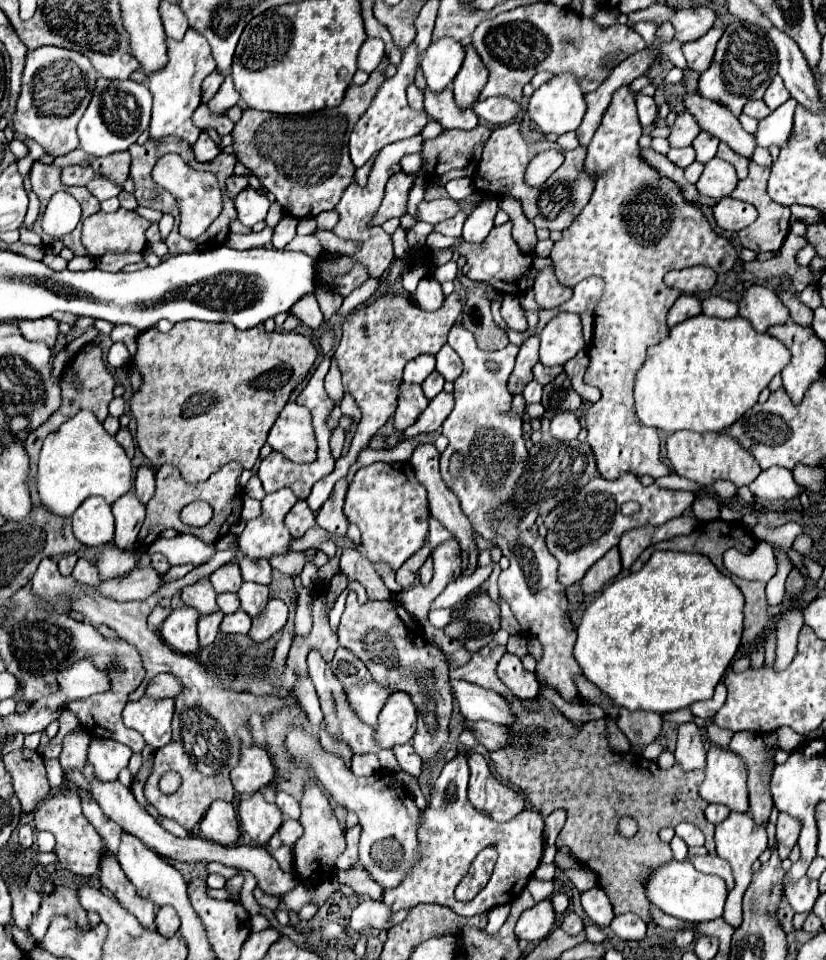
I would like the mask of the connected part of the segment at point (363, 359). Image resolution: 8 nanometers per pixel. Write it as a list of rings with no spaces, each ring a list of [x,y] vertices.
[[[389,290],[385,294],[379,294],[373,302],[365,304],[363,308],[357,308],[345,318],[343,336],[333,354],[333,360],[341,370],[343,392],[355,398],[363,418],[357,426],[349,454],[337,460],[333,474],[329,474],[327,478],[323,478],[313,486],[307,498],[307,504],[311,506],[313,512],[319,512],[323,502],[329,498],[333,484],[349,472],[349,466],[357,460],[359,452],[367,448],[371,436],[375,436],[375,432],[393,416],[397,408],[397,392],[405,364],[421,354],[435,356],[447,342],[447,332],[457,322],[459,314],[461,314],[461,302],[457,292],[445,296],[445,304],[437,312],[425,312],[417,308],[413,296]]]

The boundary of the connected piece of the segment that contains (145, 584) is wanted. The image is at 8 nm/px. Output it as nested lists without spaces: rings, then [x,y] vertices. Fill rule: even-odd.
[[[139,568],[121,580],[117,578],[117,580],[103,582],[101,586],[97,586],[97,590],[105,598],[117,602],[129,602],[129,600],[145,600],[145,596],[157,592],[161,584],[165,584],[163,574],[157,574],[155,568]]]

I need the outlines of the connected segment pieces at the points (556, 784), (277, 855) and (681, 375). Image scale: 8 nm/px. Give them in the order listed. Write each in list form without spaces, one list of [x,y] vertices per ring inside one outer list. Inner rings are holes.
[[[505,694],[501,696],[509,704],[509,708],[513,708],[513,714],[517,716],[517,720],[509,726],[513,744],[507,744],[501,750],[489,752],[497,776],[501,778],[505,786],[511,786],[517,792],[523,792],[533,804],[533,808],[541,812],[543,816],[549,816],[551,810],[563,808],[567,812],[567,822],[561,834],[557,836],[557,846],[569,848],[569,852],[579,860],[579,864],[597,872],[599,886],[607,892],[615,914],[633,912],[649,924],[651,922],[651,914],[647,910],[649,900],[645,898],[645,892],[637,880],[641,874],[657,868],[659,864],[673,860],[671,848],[659,840],[659,830],[667,826],[677,826],[679,822],[691,822],[703,830],[707,842],[713,842],[715,826],[705,820],[707,802],[697,792],[699,784],[705,778],[705,770],[685,772],[679,764],[663,770],[657,766],[657,762],[647,760],[641,754],[611,752],[607,748],[607,730],[605,730],[603,718],[591,720],[583,724],[581,728],[577,728],[549,700],[541,696],[537,698],[537,704],[541,706],[539,710],[529,710],[521,702],[509,700]],[[623,816],[631,816],[639,822],[639,832],[633,838],[623,838],[617,834],[617,822]]]
[[[282,845],[272,853],[272,856],[277,860],[283,871],[290,872],[293,870],[293,852],[291,847]]]
[[[705,314],[693,316],[677,326],[673,326],[665,340],[651,346],[647,352],[647,360],[637,372],[635,380],[635,406],[637,416],[645,426],[677,432],[677,430],[693,430],[693,432],[723,432],[735,420],[739,420],[759,398],[761,390],[771,382],[775,374],[779,374],[791,360],[785,344],[777,342],[767,332],[759,334],[753,330],[749,320],[735,316],[729,320],[711,318]]]

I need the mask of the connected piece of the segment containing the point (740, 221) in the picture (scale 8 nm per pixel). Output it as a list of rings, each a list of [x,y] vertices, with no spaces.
[[[721,198],[715,206],[713,206],[713,218],[717,222],[717,226],[721,226],[723,230],[743,230],[745,226],[749,226],[751,222],[755,222],[757,218],[757,210],[741,200],[735,198]]]

